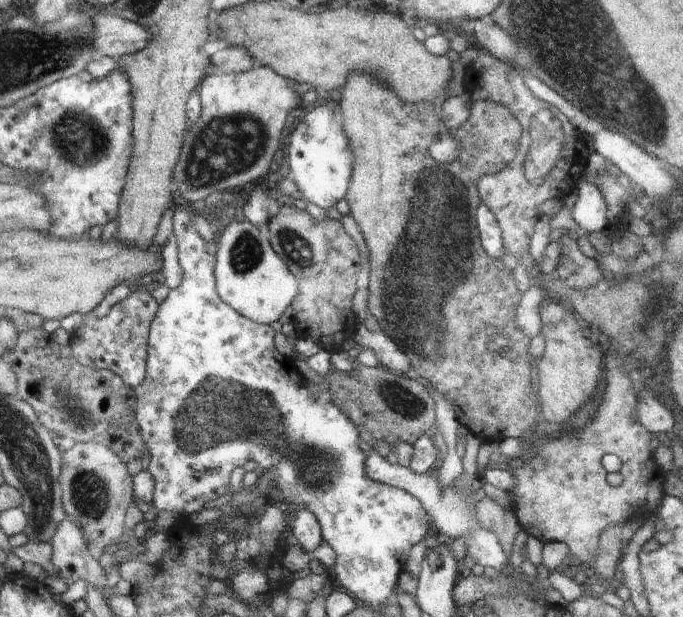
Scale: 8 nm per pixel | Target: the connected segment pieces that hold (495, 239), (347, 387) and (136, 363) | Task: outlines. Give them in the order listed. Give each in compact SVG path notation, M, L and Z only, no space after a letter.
M480 204L477 208L476 224L478 232L480 232L480 241L482 242L482 248L484 248L486 254L496 260L501 258L505 252L502 232L492 210L486 206L486 204Z
M356 364L350 373L333 370L323 377L330 402L356 426L360 435L360 450L364 456L376 448L379 440L394 450L400 442L414 444L417 438L433 432L435 404L427 389L416 379L384 366L375 368L363 364Z
M141 287L133 288L132 294L114 304L102 318L94 318L86 313L84 322L70 333L72 356L80 364L109 370L117 374L126 386L136 388L145 377L149 328L158 309L159 304L152 297L150 288Z

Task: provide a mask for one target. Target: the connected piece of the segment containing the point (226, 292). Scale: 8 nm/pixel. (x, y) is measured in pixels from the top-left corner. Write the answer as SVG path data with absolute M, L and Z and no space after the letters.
M247 219L238 220L221 231L214 263L218 296L238 314L258 324L271 325L282 316L298 294L296 278L288 272L284 260L274 254L267 224L254 226Z

